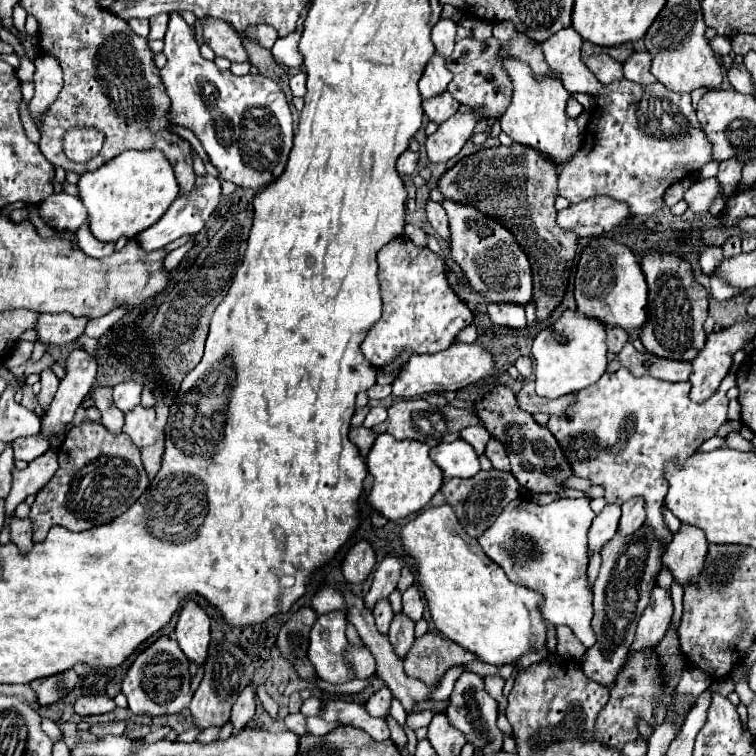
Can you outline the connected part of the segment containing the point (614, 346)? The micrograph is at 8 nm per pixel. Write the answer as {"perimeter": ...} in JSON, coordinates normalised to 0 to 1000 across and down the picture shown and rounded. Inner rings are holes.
{"perimeter":[[[806,433],[806,438],[803,438],[803,459],[806,459],[808,467],[819,467],[824,462],[824,456],[829,454],[829,448],[832,448],[832,443],[829,443],[827,435]]]}

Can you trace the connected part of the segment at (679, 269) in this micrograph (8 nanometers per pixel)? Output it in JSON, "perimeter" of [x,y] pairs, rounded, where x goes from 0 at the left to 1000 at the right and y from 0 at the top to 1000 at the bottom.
{"perimeter":[[[856,335],[848,343],[848,356],[858,377],[856,425],[845,443],[848,454],[869,472],[917,478],[935,448],[930,438],[935,422],[935,382],[927,374],[919,374],[914,348],[890,335]]]}

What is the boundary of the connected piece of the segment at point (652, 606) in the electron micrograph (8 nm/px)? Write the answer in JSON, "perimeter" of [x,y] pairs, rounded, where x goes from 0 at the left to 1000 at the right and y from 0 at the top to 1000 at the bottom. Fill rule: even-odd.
{"perimeter":[[[872,774],[864,776],[858,800],[845,819],[843,840],[840,840],[835,858],[866,856],[877,845],[877,840],[888,824],[888,816],[890,816],[890,795],[888,795],[885,782],[874,779]]]}

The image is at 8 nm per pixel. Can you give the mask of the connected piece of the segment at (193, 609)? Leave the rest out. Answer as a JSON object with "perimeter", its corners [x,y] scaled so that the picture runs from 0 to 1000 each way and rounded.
{"perimeter":[[[247,795],[242,800],[234,816],[231,840],[237,856],[253,874],[258,877],[271,874],[279,843],[276,843],[276,816],[266,800],[261,800],[258,795]]]}

